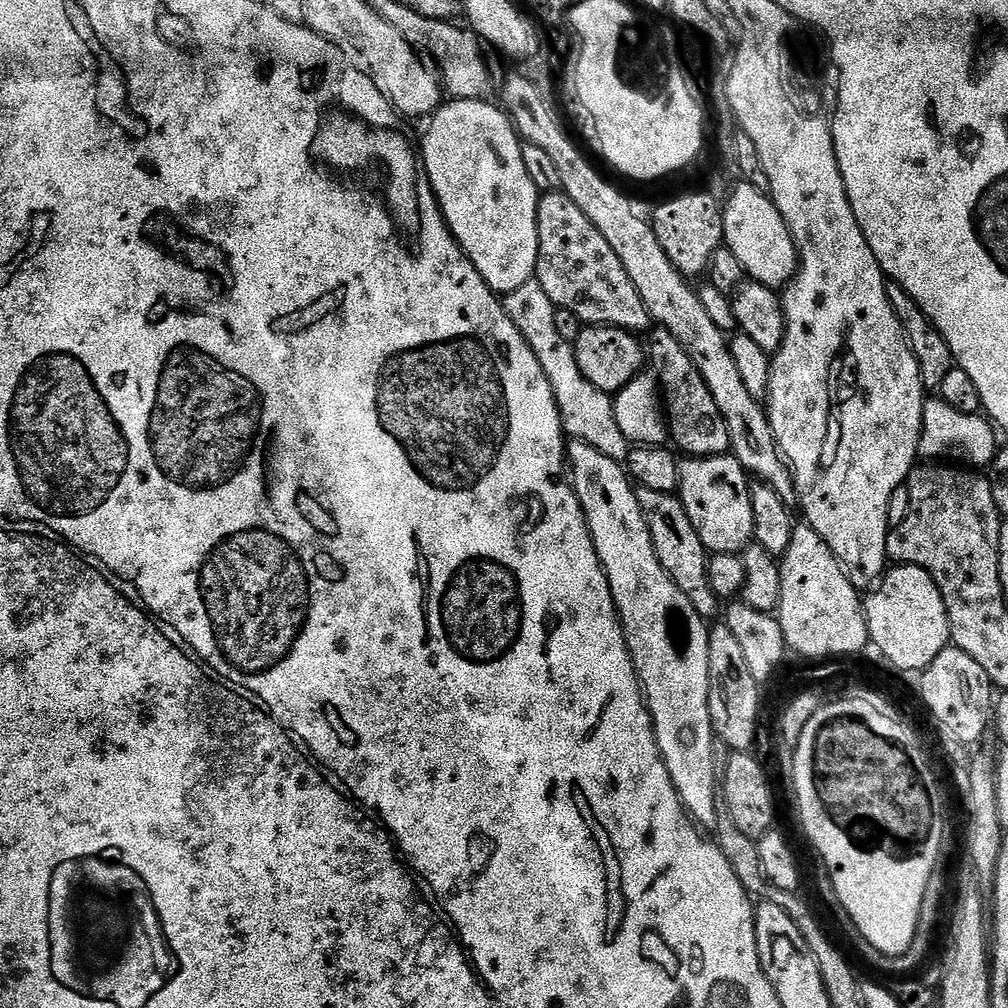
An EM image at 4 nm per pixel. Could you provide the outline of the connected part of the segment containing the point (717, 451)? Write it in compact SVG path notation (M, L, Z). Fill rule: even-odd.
M653 327L647 336L651 363L652 360L656 364L662 363L664 359L669 360L669 364L664 368L665 374L668 375L668 385L666 383L663 385L662 403L666 409L671 443L673 445L676 443L675 447L681 453L688 452L684 454L692 458L725 455L730 448L726 422L722 414L718 414L718 406L714 403L714 397L710 395L702 374L698 374L695 366L688 361L688 355L680 349L679 342L664 328Z

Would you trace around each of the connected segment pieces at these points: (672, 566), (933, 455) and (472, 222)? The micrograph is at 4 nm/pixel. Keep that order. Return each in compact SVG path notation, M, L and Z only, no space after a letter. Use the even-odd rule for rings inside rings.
M637 487L636 497L638 506L642 506L646 526L650 526L650 538L654 542L658 562L662 562L666 574L670 574L674 586L678 586L678 590L682 590L682 594L690 598L690 606L694 606L694 610L698 610L700 616L711 618L719 608L721 611L722 601L716 597L710 586L710 553L702 546L702 538L698 538L698 530L694 530L694 522L690 522L690 514L686 514L679 495Z
M939 398L925 399L919 451L925 461L936 462L939 461L939 456L949 456L952 459L949 461L959 462L976 470L987 469L998 451L996 436L998 437L997 429L983 415L954 410L954 406Z
M454 99L441 103L440 107L432 113L427 121L427 124L429 124L428 133L424 136L424 152L422 148L422 172L423 175L424 172L428 175L428 180L426 180L427 187L431 188L436 196L436 201L440 204L440 212L444 215L444 221L448 223L452 236L456 239L460 249L466 254L466 258L474 266L474 270L478 270L478 274L482 274L486 286L490 286L493 292L507 294L518 290L520 286L530 282L536 275L536 263L538 262L538 202L542 193L536 188L526 172L525 163L522 160L522 141L515 126L509 120L508 114L503 107L493 104L488 100Z

